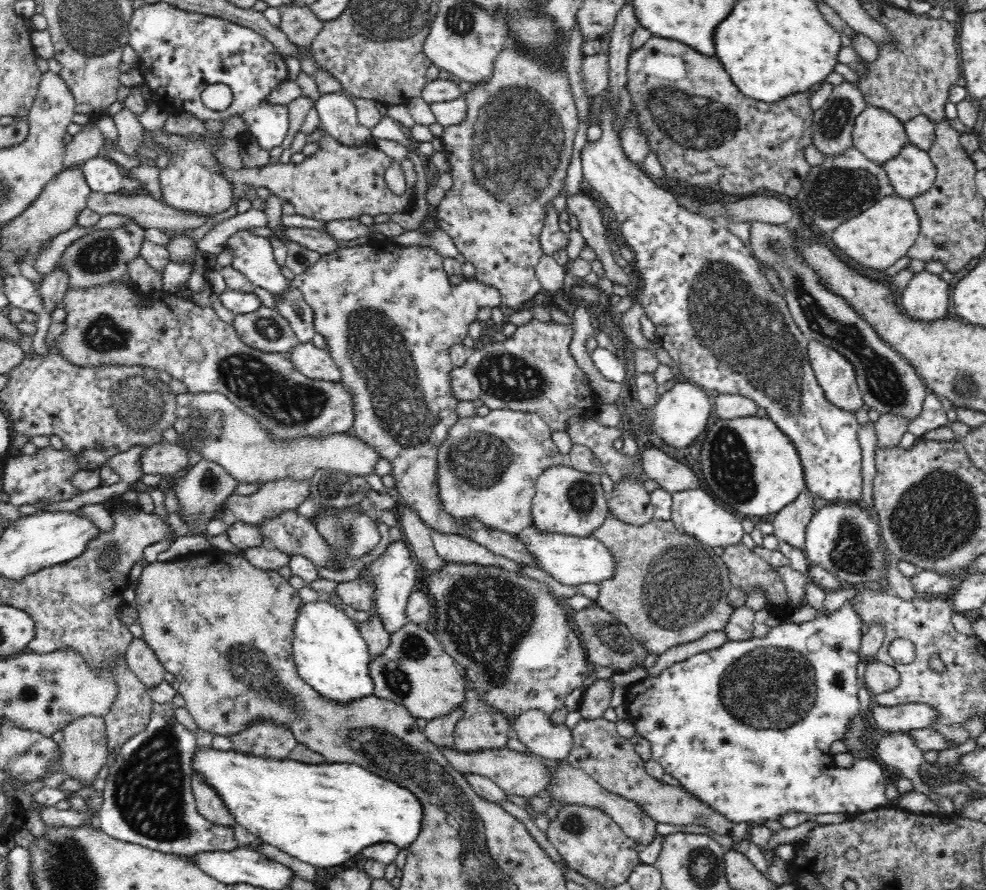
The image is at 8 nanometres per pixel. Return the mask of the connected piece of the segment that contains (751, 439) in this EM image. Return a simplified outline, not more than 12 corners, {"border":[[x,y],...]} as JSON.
{"border":[[769,418],[718,420],[699,459],[708,488],[766,518],[805,488]]}

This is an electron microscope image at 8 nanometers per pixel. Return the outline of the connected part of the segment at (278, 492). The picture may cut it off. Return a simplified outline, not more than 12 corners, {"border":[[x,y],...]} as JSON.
{"border":[[276,478],[250,495],[230,494],[236,520],[266,518],[310,498],[310,480]]}

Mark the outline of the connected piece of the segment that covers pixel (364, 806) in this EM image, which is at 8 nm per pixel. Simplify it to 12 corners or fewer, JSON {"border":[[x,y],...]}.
{"border":[[202,747],[256,838],[316,868],[408,848],[423,808],[358,764]]}

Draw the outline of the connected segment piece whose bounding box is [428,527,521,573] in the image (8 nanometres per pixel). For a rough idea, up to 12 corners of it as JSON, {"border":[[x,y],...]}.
{"border":[[428,527],[445,562],[520,572],[518,563],[458,535]]}

